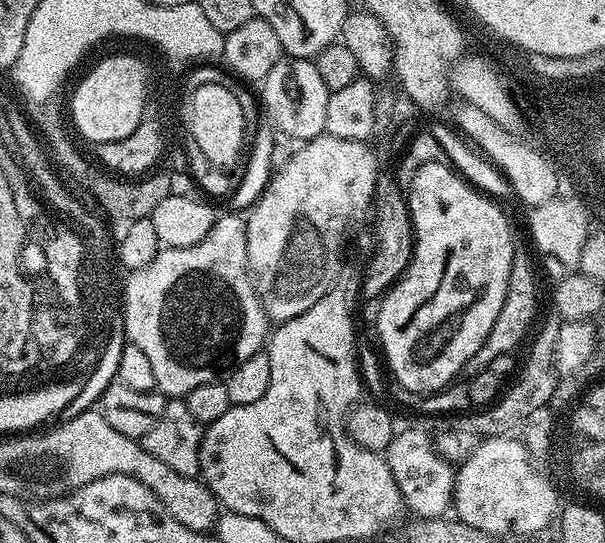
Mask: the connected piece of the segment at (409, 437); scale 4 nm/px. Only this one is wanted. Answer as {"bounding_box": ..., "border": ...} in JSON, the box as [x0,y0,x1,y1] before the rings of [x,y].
{"bounding_box":[385,430,456,519],"border":[[[398,430],[395,436],[391,438],[389,447],[385,451],[387,458],[387,466],[389,471],[393,471],[393,479],[397,483],[397,487],[403,496],[404,506],[408,510],[411,509],[416,518],[424,517],[425,519],[433,519],[434,517],[442,517],[452,508],[453,498],[455,495],[455,475],[456,470],[453,468],[452,462],[446,461],[444,457],[435,450],[432,438],[424,432],[403,431]]]}

